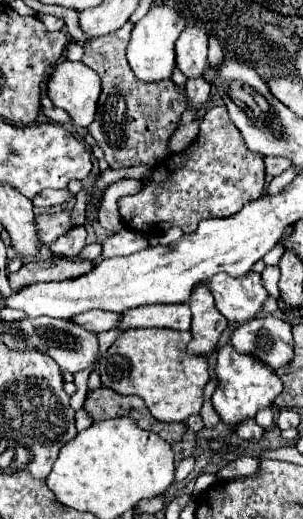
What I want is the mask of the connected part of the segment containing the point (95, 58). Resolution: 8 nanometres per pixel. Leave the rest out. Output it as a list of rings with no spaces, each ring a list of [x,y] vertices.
[[[127,22],[123,28],[101,36],[85,44],[83,62],[99,72],[103,90],[97,104],[95,120],[89,126],[89,134],[97,140],[105,152],[105,160],[111,168],[127,168],[137,164],[157,164],[167,154],[167,140],[175,130],[179,116],[185,112],[185,90],[179,90],[173,82],[145,84],[131,74],[127,66],[125,48],[131,38],[133,24]]]

